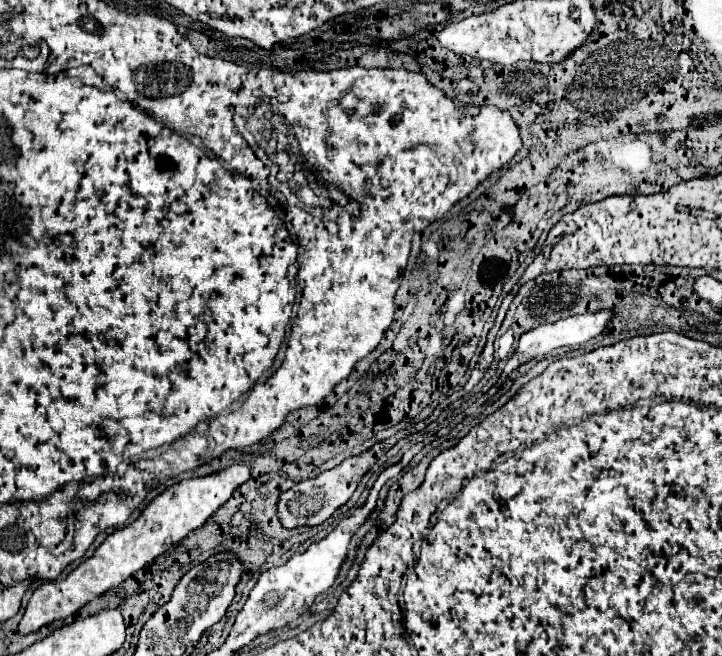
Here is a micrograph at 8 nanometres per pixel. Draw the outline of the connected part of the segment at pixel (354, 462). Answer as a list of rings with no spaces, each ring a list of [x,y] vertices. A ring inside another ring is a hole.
[[[377,442],[373,448],[365,450],[359,456],[347,458],[343,460],[339,466],[319,474],[313,480],[305,480],[295,484],[291,490],[283,492],[279,498],[279,516],[285,528],[295,528],[295,526],[317,526],[321,522],[325,522],[327,518],[331,518],[331,514],[335,510],[339,510],[341,506],[345,506],[349,502],[349,498],[353,496],[353,492],[357,490],[361,478],[369,472],[369,468],[375,464],[375,456],[387,452],[387,444],[385,442]]]

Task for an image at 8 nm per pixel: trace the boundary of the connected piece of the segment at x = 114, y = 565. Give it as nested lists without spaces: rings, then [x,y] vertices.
[[[231,464],[229,468],[211,474],[207,478],[183,480],[173,488],[169,488],[167,492],[163,492],[161,496],[157,496],[131,526],[119,528],[113,534],[109,534],[107,540],[95,550],[95,554],[89,560],[85,560],[77,570],[73,570],[65,580],[45,582],[33,592],[27,610],[17,626],[19,636],[37,632],[41,626],[53,620],[63,620],[67,616],[73,616],[87,602],[121,586],[137,570],[143,570],[157,556],[161,556],[171,546],[185,540],[193,530],[201,528],[247,480],[249,480],[249,464]]]

